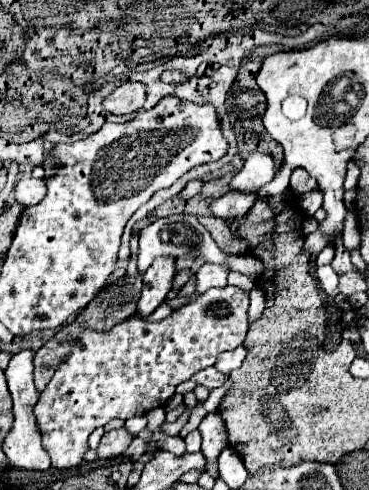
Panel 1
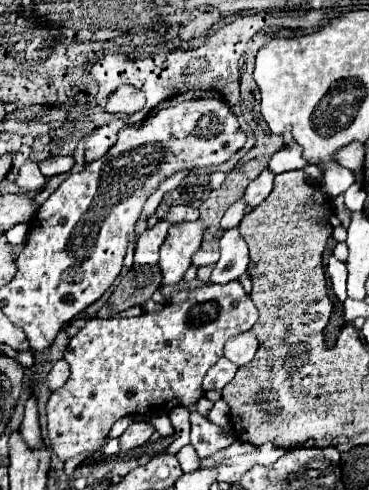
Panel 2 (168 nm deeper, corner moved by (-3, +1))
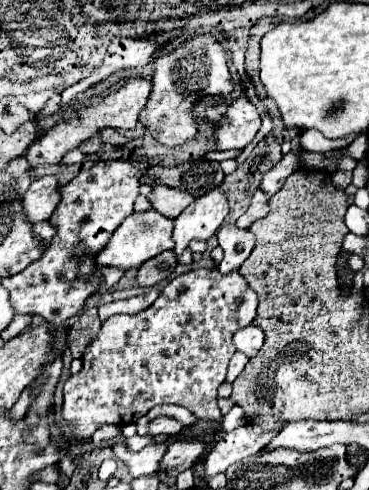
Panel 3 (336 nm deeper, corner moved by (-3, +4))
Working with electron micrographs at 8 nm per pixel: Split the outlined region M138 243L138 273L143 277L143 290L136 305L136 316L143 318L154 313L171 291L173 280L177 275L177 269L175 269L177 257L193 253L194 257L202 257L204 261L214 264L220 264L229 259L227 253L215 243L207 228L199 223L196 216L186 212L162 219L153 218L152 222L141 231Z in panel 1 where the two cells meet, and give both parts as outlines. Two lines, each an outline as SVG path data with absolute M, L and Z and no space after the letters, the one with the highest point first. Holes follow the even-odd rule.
M186 212L175 215L169 215L162 219L152 219L139 235L139 253L138 253L138 273L144 274L149 268L153 260L161 256L183 257L187 253L193 253L194 257L202 257L204 261L214 264L227 261L227 253L221 250L211 237L209 231L203 224L199 223L194 215Z
M161 256L153 260L143 277L143 290L136 305L136 316L146 318L165 301L177 275L176 257Z

